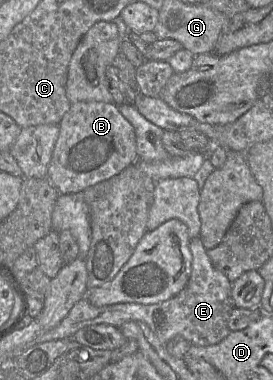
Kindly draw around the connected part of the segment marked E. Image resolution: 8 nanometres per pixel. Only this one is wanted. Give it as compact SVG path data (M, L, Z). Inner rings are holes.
M200 236L192 238L189 247L192 253L192 272L184 289L174 297L151 305L120 303L102 307L96 307L86 298L82 298L57 326L26 343L24 351L42 342L58 339L68 340L79 329L90 325L109 324L120 327L128 321L145 323L163 342L181 336L192 345L197 346L219 343L230 333L228 320L235 307L232 299L232 283L224 273L213 266Z

